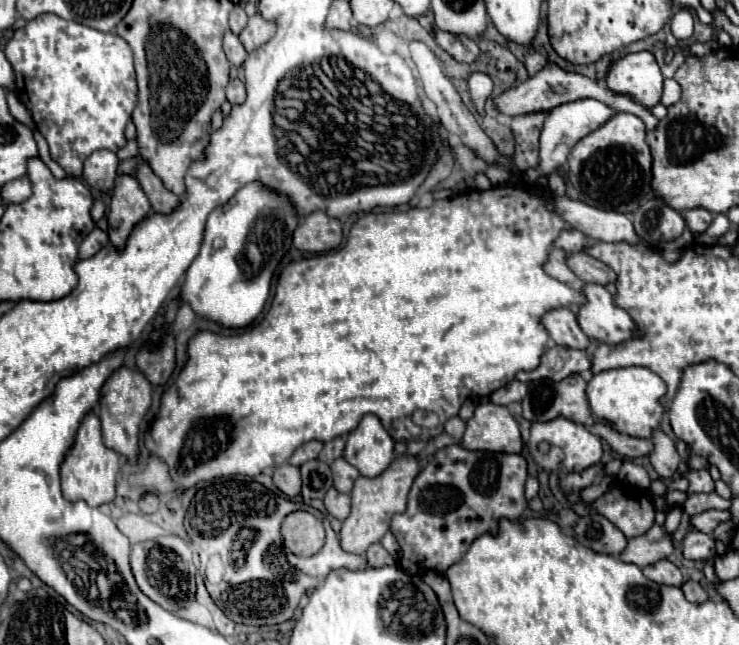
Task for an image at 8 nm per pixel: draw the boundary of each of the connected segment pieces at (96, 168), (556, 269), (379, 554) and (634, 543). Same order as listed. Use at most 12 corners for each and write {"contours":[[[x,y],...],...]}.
{"contours":[[[97,150],[85,162],[83,180],[107,194],[115,184],[117,156]],[[551,250],[547,274],[559,282],[575,284],[577,276],[567,268],[565,250]],[[381,544],[365,552],[369,566],[395,564],[393,556]],[[655,524],[631,538],[619,558],[643,568],[673,552],[671,536]]]}

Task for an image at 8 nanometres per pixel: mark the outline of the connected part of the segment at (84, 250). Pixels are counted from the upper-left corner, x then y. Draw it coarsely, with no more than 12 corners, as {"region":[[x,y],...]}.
{"region":[[95,228],[79,246],[79,260],[95,256],[109,236]]}

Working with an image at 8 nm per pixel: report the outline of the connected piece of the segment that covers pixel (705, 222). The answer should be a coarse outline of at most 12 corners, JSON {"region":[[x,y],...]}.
{"region":[[705,208],[687,210],[685,222],[693,234],[705,232],[713,214]]}

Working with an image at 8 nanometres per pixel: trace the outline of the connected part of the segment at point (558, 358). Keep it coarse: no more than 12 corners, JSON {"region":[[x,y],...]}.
{"region":[[551,346],[533,372],[517,380],[549,378],[561,382],[591,370],[587,350]]}

